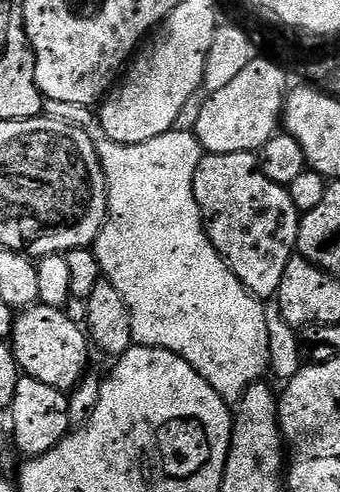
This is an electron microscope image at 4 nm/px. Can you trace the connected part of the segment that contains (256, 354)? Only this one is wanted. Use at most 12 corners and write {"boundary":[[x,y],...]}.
{"boundary":[[170,129],[98,142],[95,240],[136,345],[228,403],[271,367],[264,302],[193,195],[205,150]]}

